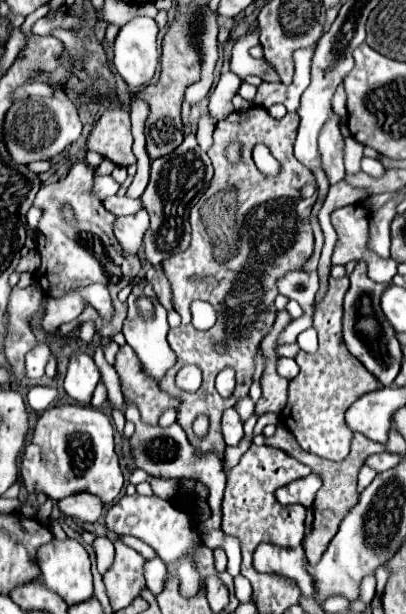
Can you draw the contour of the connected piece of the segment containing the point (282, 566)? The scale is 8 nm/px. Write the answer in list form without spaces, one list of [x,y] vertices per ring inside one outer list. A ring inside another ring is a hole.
[[[260,544],[254,552],[254,566],[258,572],[274,572],[296,580],[302,590],[302,596],[316,598],[316,580],[306,572],[306,558],[302,548],[278,548],[270,544]]]

